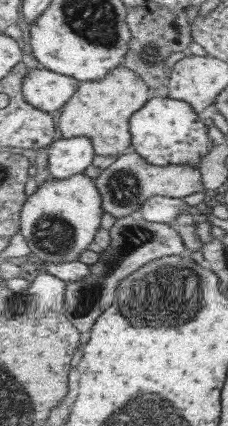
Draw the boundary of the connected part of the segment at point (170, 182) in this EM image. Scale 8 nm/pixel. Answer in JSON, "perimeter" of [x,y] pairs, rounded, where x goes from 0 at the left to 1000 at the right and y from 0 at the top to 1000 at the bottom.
{"perimeter":[[[596,354],[522,366],[430,413],[421,430],[452,462],[461,498],[500,505],[513,514],[601,502],[601,486],[632,481],[632,472],[684,458],[803,465],[868,448],[899,448],[886,406],[868,397],[825,387],[737,387],[737,392],[675,387]]]}

